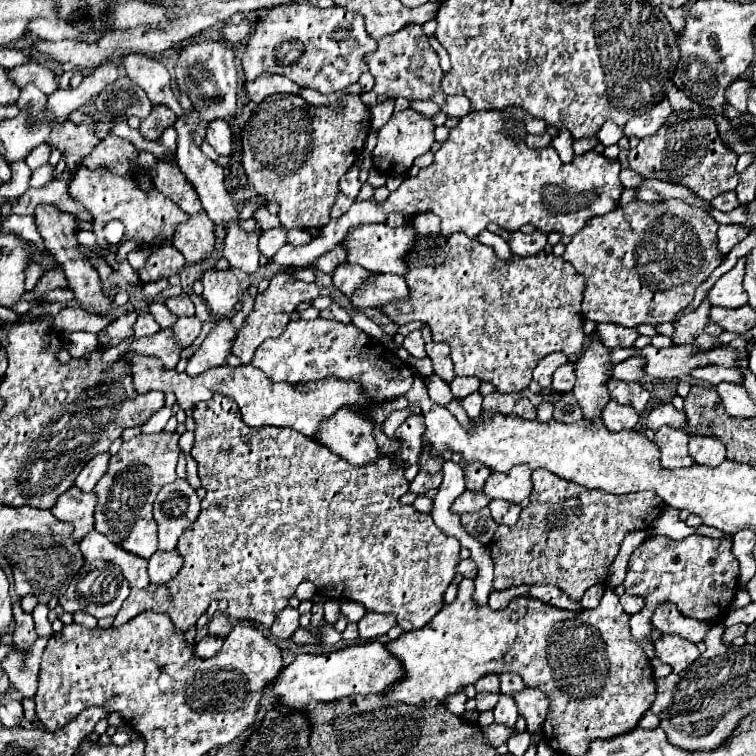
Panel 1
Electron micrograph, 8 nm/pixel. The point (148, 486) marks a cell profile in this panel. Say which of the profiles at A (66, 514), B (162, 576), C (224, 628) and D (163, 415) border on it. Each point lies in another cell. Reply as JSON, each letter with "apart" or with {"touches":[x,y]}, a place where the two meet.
{"A":{"touches":[94,509]},"B":{"touches":[152,554]},"C":"apart","D":{"touches":[152,433]}}

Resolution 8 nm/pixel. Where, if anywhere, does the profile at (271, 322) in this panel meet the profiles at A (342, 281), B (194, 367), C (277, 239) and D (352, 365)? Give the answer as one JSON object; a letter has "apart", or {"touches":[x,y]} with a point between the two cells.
{"A":"apart","B":{"touches":[234,342]},"C":"apart","D":{"touches":[269,339]}}

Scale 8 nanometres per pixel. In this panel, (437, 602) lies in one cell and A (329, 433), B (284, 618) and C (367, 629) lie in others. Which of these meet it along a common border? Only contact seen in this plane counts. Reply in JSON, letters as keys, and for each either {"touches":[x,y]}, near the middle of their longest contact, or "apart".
{"A":{"touches":[342,456]},"B":{"touches":[277,615]},"C":{"touches":[385,613]}}

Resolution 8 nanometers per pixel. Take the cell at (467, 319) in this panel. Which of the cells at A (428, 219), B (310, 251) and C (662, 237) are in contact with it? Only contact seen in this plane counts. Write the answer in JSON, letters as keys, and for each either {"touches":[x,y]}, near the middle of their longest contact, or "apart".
{"A":{"touches":[428,234]},"B":{"touches":[458,231]},"C":{"touches":[584,283]}}

